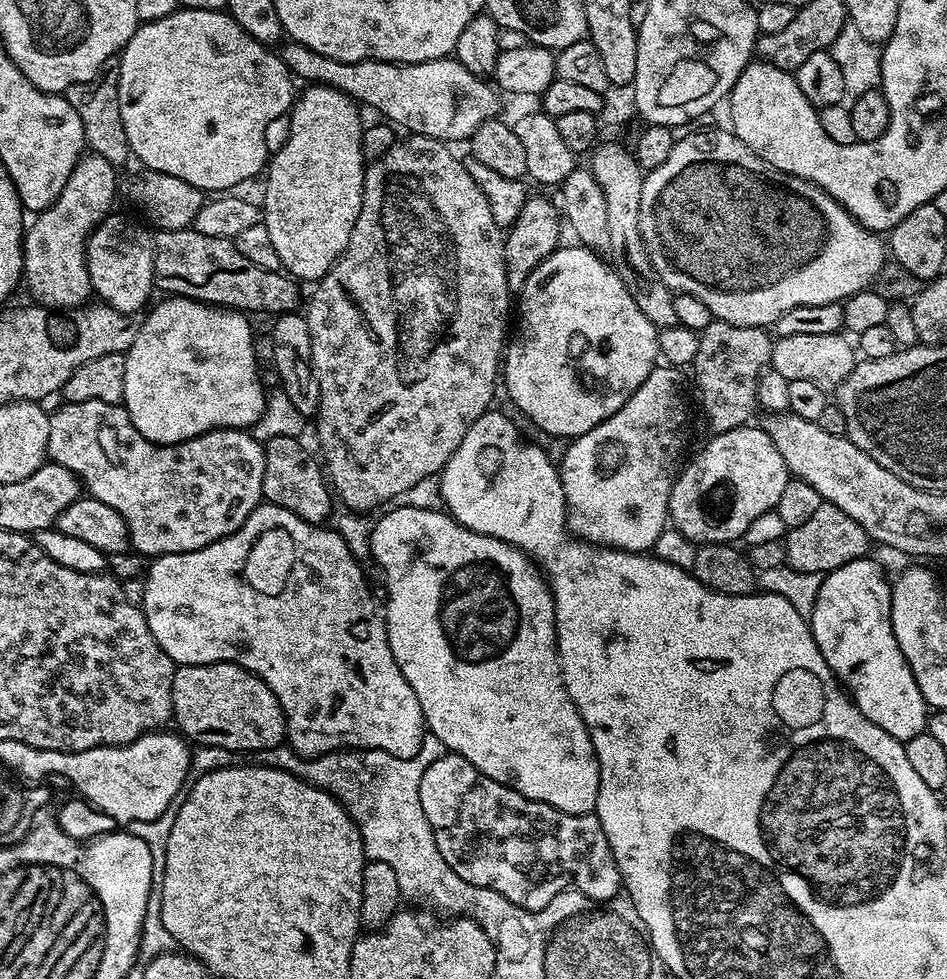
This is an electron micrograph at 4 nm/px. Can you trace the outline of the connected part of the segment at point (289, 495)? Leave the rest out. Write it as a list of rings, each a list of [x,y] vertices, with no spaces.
[[[274,437],[264,444],[263,499],[282,506],[282,510],[290,510],[290,514],[298,514],[306,522],[323,525],[332,512],[334,496],[317,457],[312,457],[300,443],[294,437]]]

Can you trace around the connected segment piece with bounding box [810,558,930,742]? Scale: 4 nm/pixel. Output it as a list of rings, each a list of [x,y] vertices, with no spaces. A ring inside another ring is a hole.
[[[872,558],[851,560],[823,577],[810,627],[822,658],[826,658],[826,666],[830,666],[836,679],[850,693],[852,703],[863,716],[870,718],[874,726],[886,730],[890,738],[901,742],[925,732],[930,709],[922,698],[922,690],[918,690],[918,682],[914,682],[914,674],[898,646],[898,638],[894,638],[890,580],[884,577],[883,570]]]

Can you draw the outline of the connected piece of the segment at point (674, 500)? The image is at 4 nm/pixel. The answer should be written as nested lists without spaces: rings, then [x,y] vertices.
[[[745,426],[715,433],[711,437],[713,440],[685,468],[683,465],[672,481],[668,499],[668,519],[671,527],[697,545],[731,544],[739,541],[750,522],[773,511],[778,498],[782,498],[782,489],[790,479],[786,462],[782,454],[778,454],[778,446],[774,446],[770,434],[766,434],[763,427],[752,427]]]

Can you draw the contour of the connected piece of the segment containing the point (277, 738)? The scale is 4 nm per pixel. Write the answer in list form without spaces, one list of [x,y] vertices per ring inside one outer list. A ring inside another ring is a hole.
[[[237,664],[179,665],[172,675],[172,720],[179,735],[193,745],[225,748],[237,754],[259,754],[286,740],[284,711],[278,698],[262,678]]]

